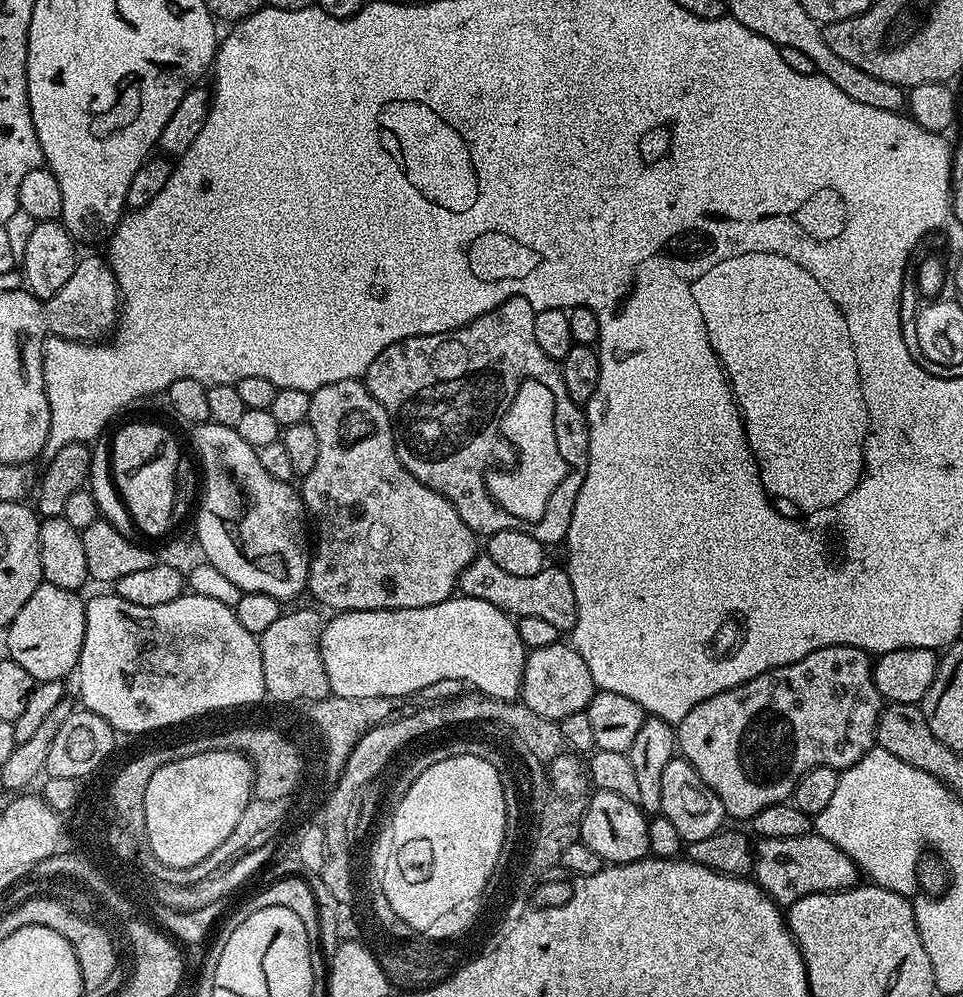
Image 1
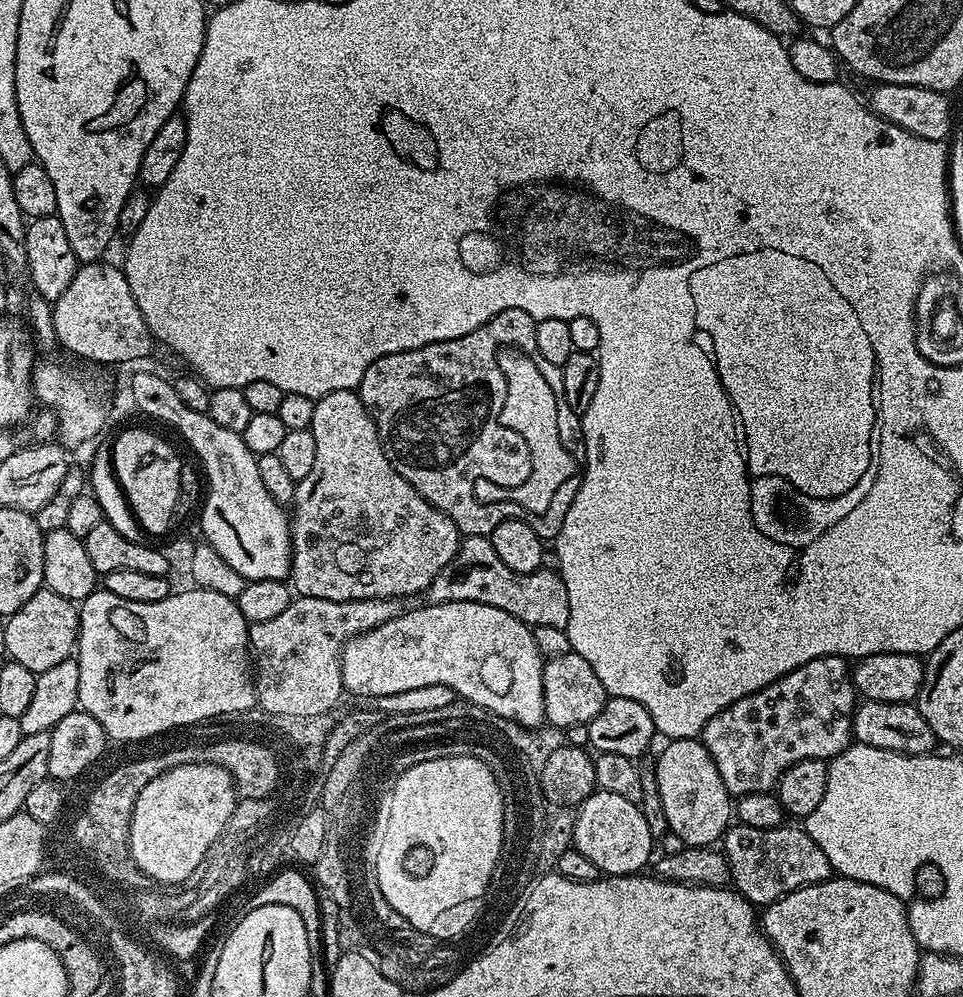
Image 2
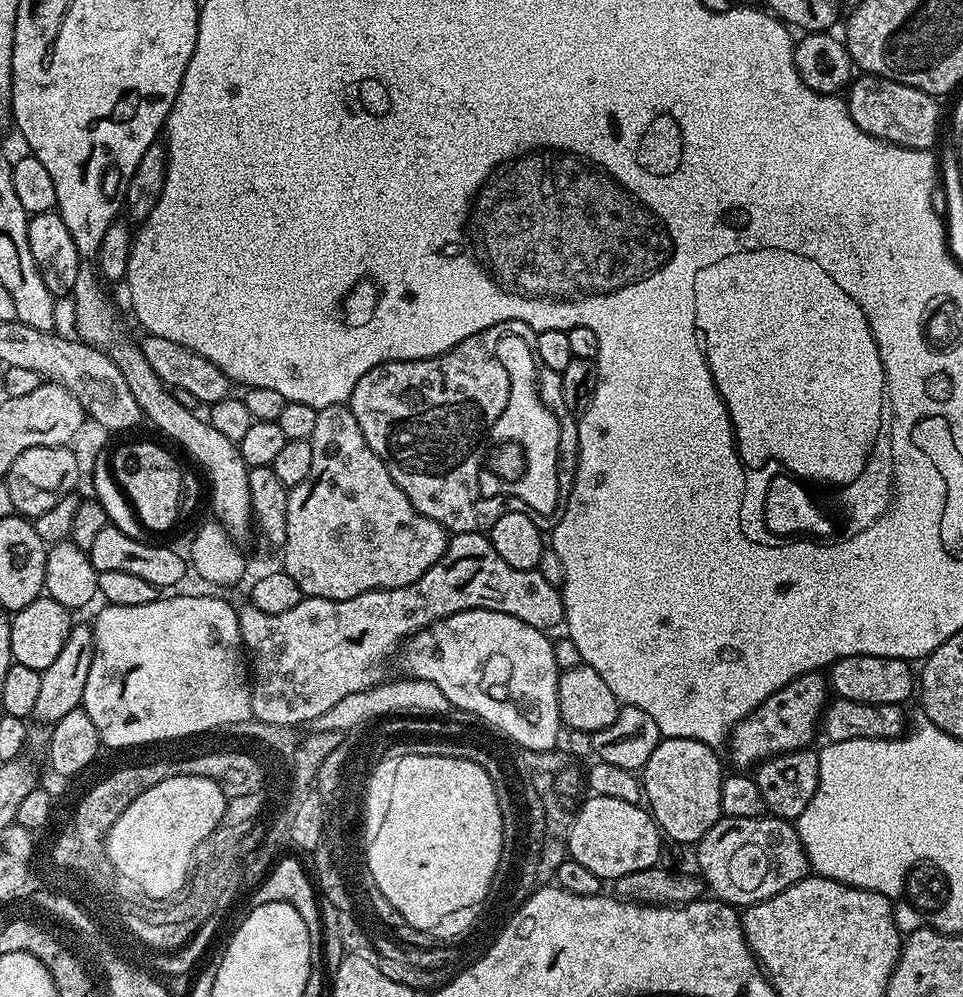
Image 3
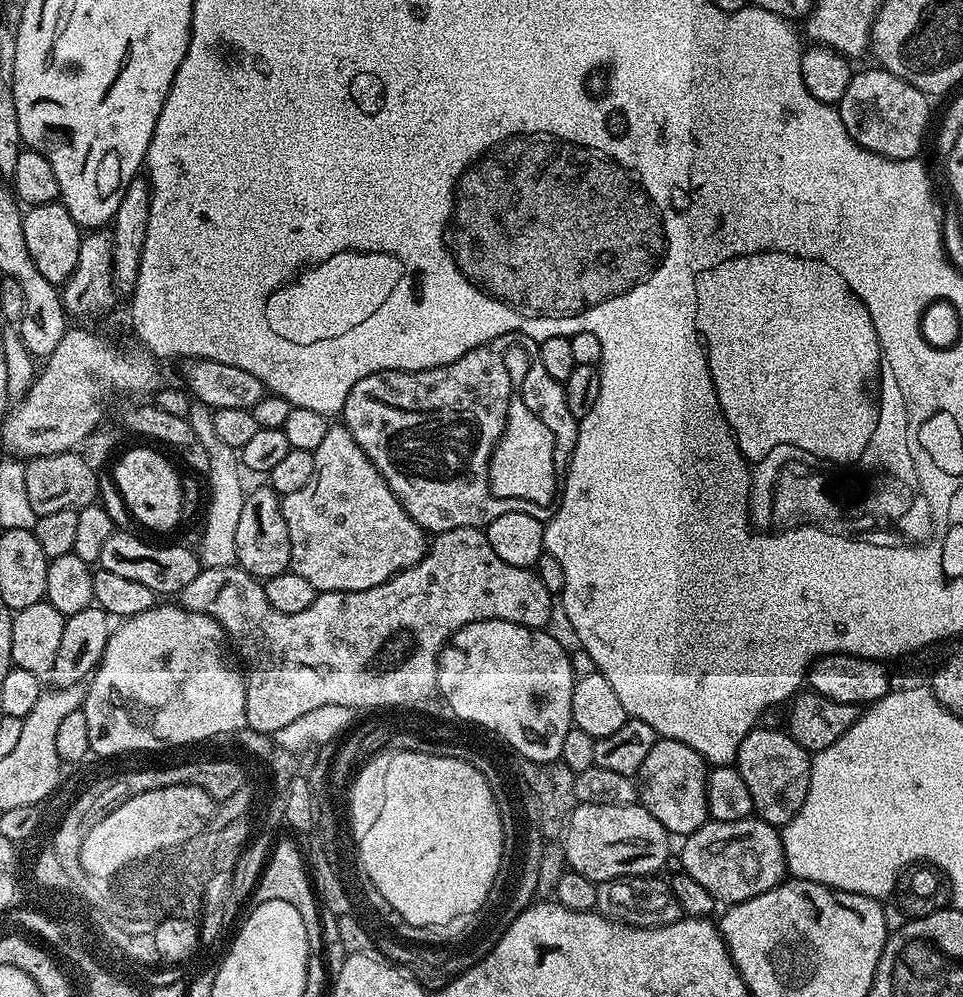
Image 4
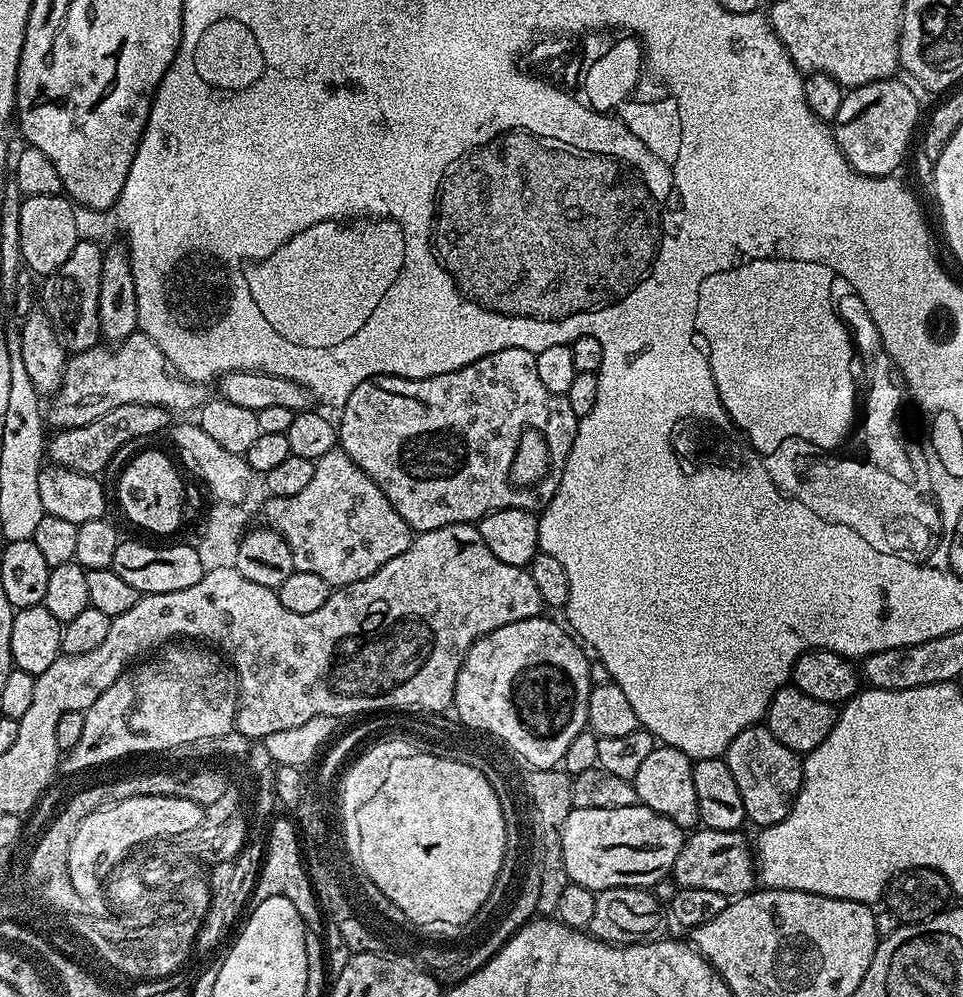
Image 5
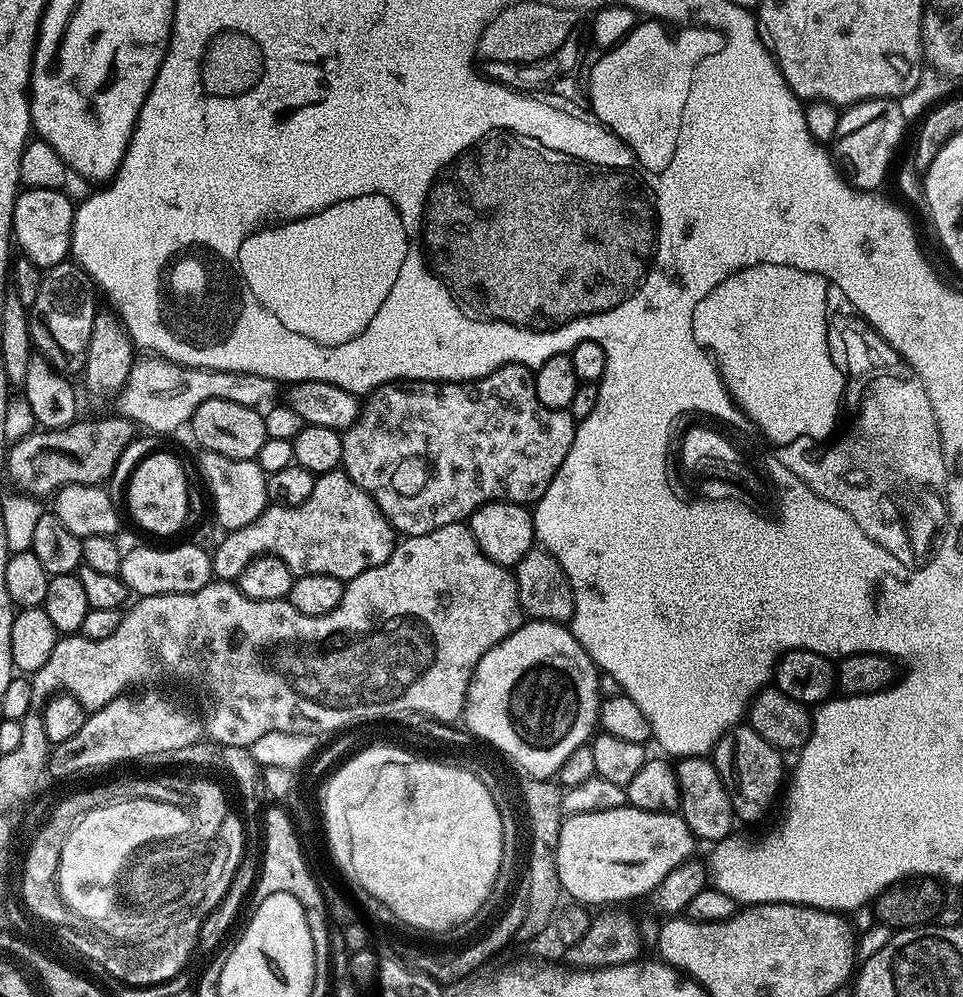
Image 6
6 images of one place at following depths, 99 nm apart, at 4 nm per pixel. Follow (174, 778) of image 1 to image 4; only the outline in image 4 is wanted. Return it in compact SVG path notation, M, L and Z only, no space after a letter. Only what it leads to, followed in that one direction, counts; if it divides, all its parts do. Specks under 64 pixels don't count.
M175 784L138 794L122 802L118 810L106 814L106 818L100 822L100 829L92 832L91 838L79 842L79 849L85 852L81 863L89 864L93 872L103 874L124 864L124 859L131 858L133 854L145 855L166 842L187 845L194 834L205 831L213 811L214 801L206 794L206 790L198 786Z

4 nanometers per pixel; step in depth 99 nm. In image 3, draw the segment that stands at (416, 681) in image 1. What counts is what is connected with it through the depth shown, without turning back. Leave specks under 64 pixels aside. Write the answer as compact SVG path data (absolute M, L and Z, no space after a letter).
M462 610L441 620L435 620L428 628L415 632L403 641L404 668L414 680L425 680L438 686L453 709L475 716L489 729L501 732L513 744L521 744L535 752L551 752L559 745L562 733L560 707L558 706L558 682L561 670L555 661L553 641L547 631L526 626L510 614L494 610Z

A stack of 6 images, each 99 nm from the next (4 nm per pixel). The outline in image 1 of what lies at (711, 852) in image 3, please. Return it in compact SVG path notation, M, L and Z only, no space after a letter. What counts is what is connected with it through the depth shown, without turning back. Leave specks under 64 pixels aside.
M809 834L798 838L757 839L754 844L756 861L752 867L755 883L777 905L787 906L806 898L806 894L819 892L844 892L861 883L862 873L834 842Z

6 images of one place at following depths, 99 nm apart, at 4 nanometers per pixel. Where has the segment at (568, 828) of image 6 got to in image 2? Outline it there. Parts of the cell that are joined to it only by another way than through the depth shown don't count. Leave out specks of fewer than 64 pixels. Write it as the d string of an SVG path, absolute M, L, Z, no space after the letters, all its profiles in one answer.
M599 790L593 791L592 795L587 796L582 802L580 811L576 814L576 825L573 828L572 843L604 876L630 876L640 874L653 859L654 841L650 834L650 826L646 826L646 818L642 814L639 804L626 802L626 798L621 798L619 794L610 794Z

